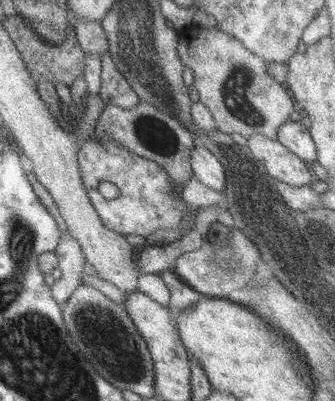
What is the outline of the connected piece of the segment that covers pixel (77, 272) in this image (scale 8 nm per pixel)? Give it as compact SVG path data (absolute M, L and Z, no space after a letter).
M68 231L60 233L60 243L51 255L58 262L62 276L50 286L50 289L52 297L59 304L63 304L70 297L70 290L83 283L85 258L80 245Z

